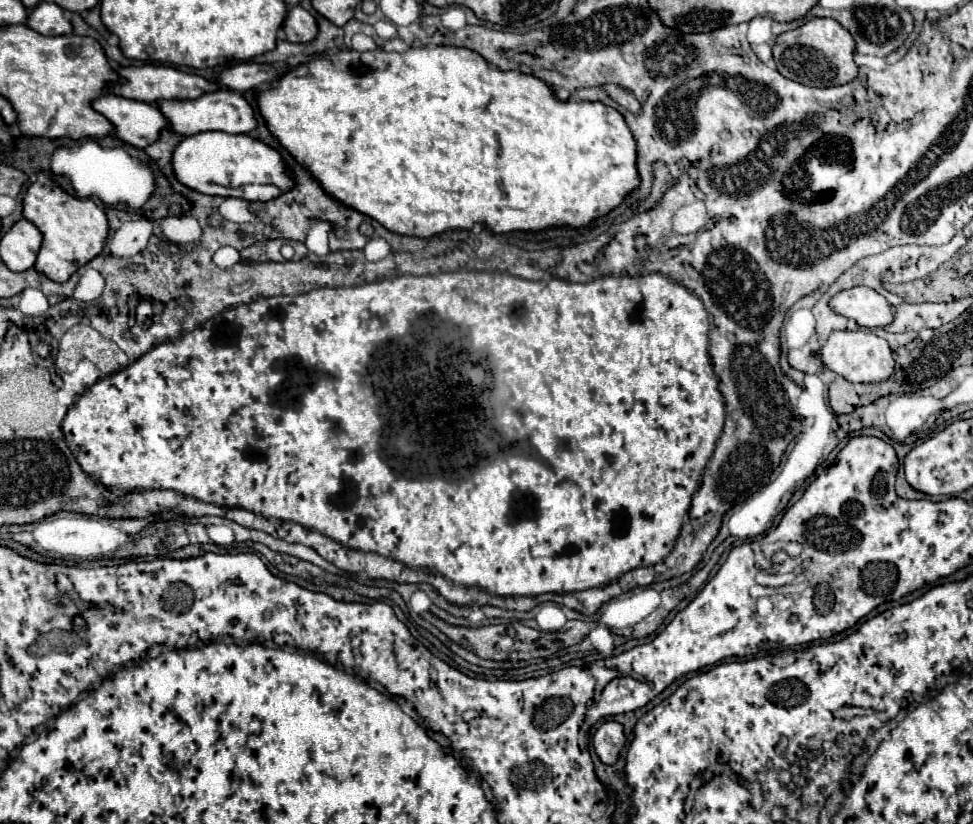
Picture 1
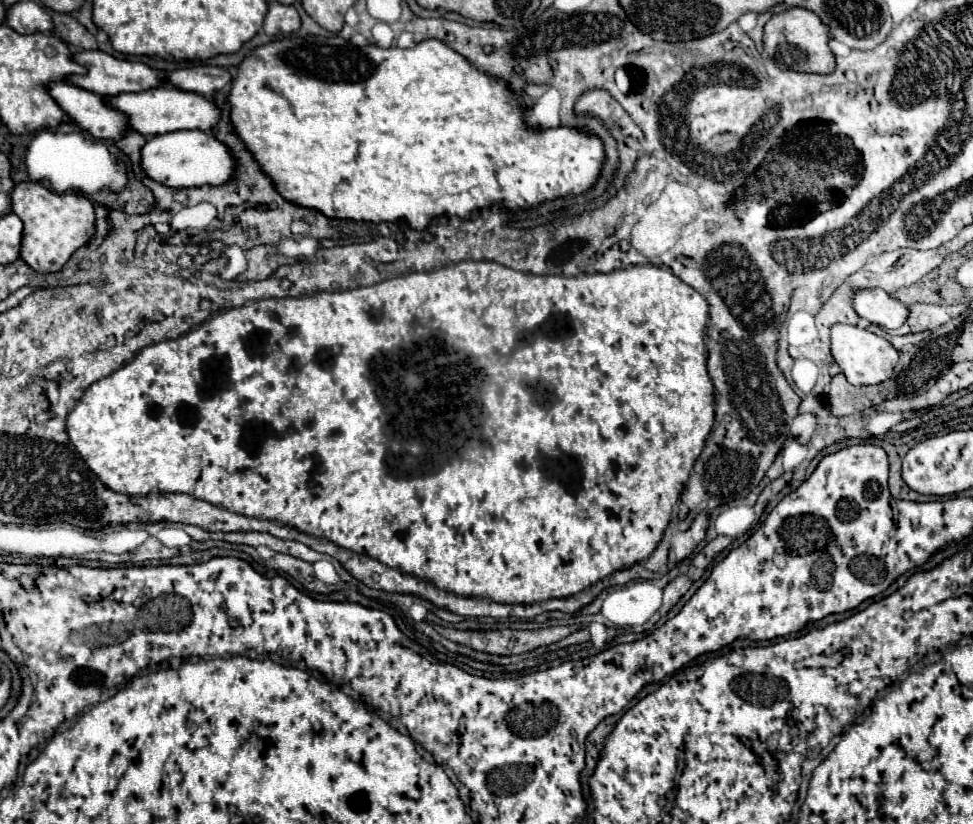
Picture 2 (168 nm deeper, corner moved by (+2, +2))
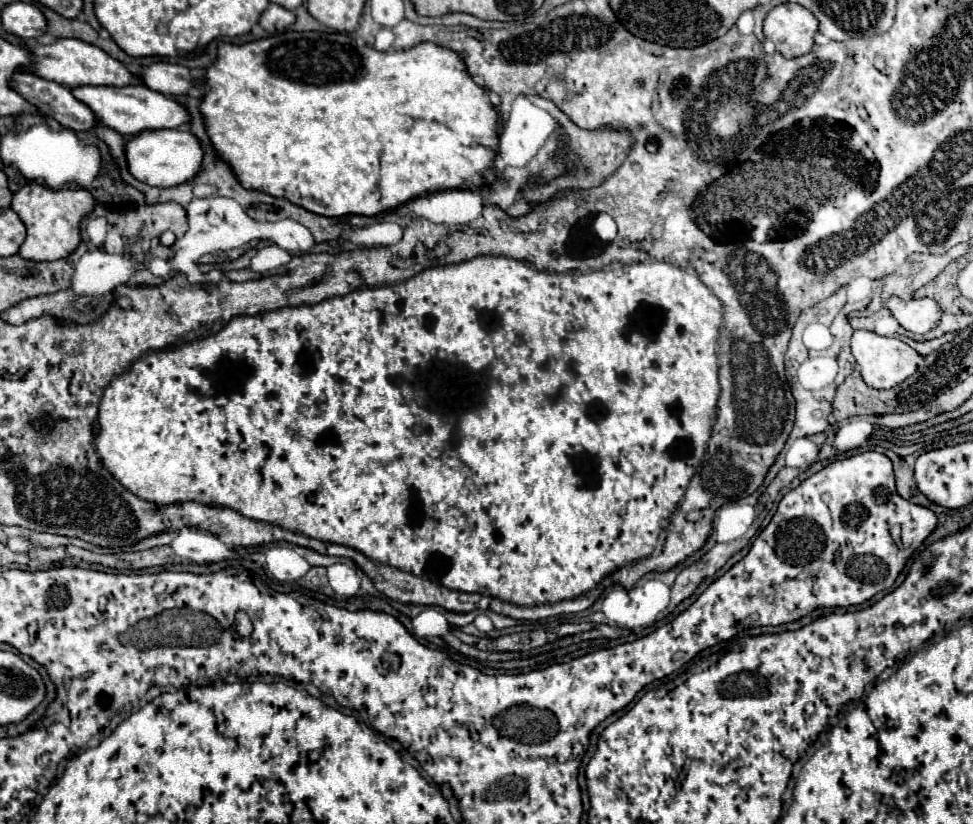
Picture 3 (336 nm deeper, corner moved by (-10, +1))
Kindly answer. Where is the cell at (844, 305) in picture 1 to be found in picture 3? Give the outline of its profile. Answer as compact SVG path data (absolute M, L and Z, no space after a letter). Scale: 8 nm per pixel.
M897 296L889 298L887 310L893 314L893 318L909 332L913 334L925 334L941 318L941 308L931 298L913 298L913 300L901 300Z

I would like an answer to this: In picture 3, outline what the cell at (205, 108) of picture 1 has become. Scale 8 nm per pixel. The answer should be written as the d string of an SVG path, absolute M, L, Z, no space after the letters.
M143 84L111 88L111 86L81 86L73 88L77 100L87 104L95 116L109 128L121 132L123 136L137 136L145 130L165 130L165 128L179 128L191 122L191 114L187 106L177 102L171 96L155 92Z

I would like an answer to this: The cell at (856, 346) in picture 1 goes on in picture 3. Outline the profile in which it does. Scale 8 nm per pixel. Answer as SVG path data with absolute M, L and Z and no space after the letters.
M855 330L851 336L851 352L857 360L859 372L871 388L893 388L917 370L917 352L899 338L885 338L869 330Z

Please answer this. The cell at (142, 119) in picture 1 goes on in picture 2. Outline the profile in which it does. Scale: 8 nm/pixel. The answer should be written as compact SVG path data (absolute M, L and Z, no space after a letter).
M57 81L47 85L53 101L63 109L69 121L97 139L121 139L127 131L127 117L109 109L103 99L73 83Z

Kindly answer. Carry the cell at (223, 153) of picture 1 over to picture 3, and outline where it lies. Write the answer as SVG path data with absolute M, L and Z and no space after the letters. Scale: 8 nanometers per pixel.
M145 130L143 134L137 134L129 138L125 146L127 162L129 162L129 172L149 184L149 186L159 186L159 188L169 188L169 186L179 186L189 180L193 180L203 164L203 148L201 140L191 134L189 130Z

